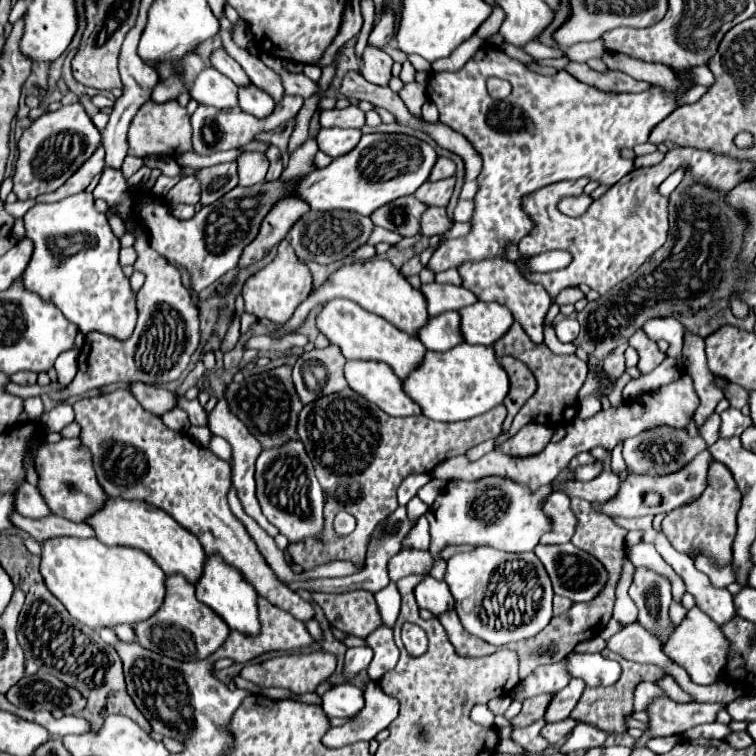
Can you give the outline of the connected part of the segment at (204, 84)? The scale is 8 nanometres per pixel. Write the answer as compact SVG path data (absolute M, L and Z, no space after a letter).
M206 68L190 88L190 96L200 104L212 104L218 110L232 110L238 106L238 88L216 68Z

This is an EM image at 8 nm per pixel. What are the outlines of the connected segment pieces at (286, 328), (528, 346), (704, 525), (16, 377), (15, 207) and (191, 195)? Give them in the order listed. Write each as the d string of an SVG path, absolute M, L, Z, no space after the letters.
M374 258L374 260L352 260L352 262L344 264L342 268L338 268L336 272L332 272L328 276L328 280L316 292L312 292L312 296L308 296L298 306L298 310L292 316L292 320L288 324L284 324L280 332L274 332L274 336L282 336L282 334L294 332L296 326L306 318L306 314L316 304L324 304L324 302L334 300L334 298L348 298L348 300L360 304L364 310L368 310L368 312L372 312L376 316L382 316L384 320L392 322L396 328L408 332L410 336L416 336L418 328L428 322L428 310L426 310L426 300L424 300L422 292L412 288L410 282L400 274L400 270L390 260Z
M512 324L510 330L500 340L496 340L496 344L492 348L496 352L496 358L512 356L512 358L524 362L532 370L532 374L534 374L534 378L538 382L536 394L518 412L518 416L512 422L512 428L508 430L508 434L500 434L496 438L496 446L504 444L508 438L512 438L526 424L542 422L546 426L558 428L558 426L564 426L564 424L568 424L572 420L572 416L578 412L578 390L582 388L582 384L586 380L586 374L588 374L588 368L586 368L584 360L580 360L576 354L564 354L564 356L552 354L546 344L540 344L540 346L532 344L528 340L528 336L522 332L520 324Z
M712 462L712 468L708 472L708 488L704 490L700 500L696 500L696 504L680 506L664 518L664 535L677 551L690 554L692 548L700 548L702 554L714 558L718 564L726 564L728 560L732 560L732 542L736 536L736 514L740 500L742 494L732 478L732 472L720 462Z
M16 372L10 376L10 382L14 384L20 384L20 386L26 386L26 384L36 384L36 372Z
M26 200L26 202L14 202L14 204L8 204L8 202L4 202L4 210L8 212L8 214L12 214L14 218L22 218L32 206L36 204L36 200Z
M184 176L166 196L174 204L198 204L200 202L200 182L196 176Z

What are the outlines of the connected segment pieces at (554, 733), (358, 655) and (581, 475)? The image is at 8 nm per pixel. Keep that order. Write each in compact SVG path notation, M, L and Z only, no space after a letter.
M572 718L562 720L562 722L556 722L556 724L546 724L546 726L542 728L542 736L544 736L550 744L556 744L556 742L560 742L566 734L570 734L574 726L576 726L576 722L574 722Z
M348 648L346 660L344 660L344 670L346 670L348 676L354 676L360 670L366 670L370 660L372 660L370 648Z
M596 462L596 464L592 464L592 466L580 466L580 468L576 468L576 478L586 482L586 480L596 478L600 472L602 472L602 464Z

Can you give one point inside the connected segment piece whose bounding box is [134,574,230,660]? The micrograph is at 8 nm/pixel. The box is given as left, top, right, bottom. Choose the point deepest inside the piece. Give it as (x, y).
(184, 628)

